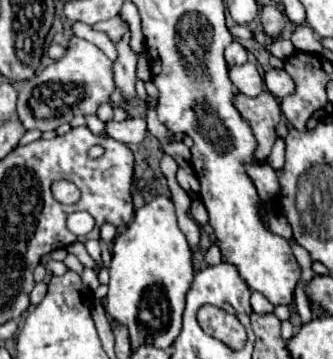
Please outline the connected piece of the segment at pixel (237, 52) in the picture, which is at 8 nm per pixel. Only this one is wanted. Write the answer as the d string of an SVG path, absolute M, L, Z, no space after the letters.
M232 40L232 44L226 48L226 62L228 64L244 64L246 56L248 56L246 48L238 40Z

